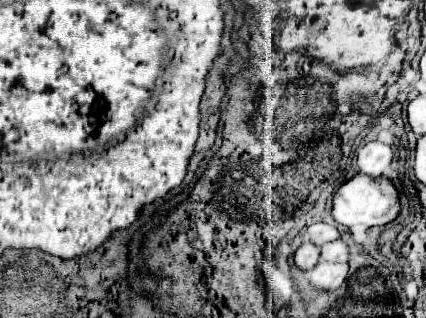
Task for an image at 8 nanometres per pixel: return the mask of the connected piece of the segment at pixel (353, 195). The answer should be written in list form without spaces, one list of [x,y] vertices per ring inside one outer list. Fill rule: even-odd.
[[[359,165],[357,166],[358,166],[357,174],[359,175],[356,174],[355,177],[353,177],[353,179],[349,179],[349,181],[347,181],[345,185],[341,185],[341,189],[339,189],[337,193],[335,193],[335,199],[333,199],[333,219],[335,219],[337,223],[341,223],[341,225],[347,225],[347,227],[353,227],[353,225],[367,225],[367,227],[373,227],[373,225],[387,225],[387,223],[391,223],[391,221],[395,221],[395,219],[397,219],[397,215],[399,215],[399,211],[401,211],[401,201],[399,201],[399,191],[397,191],[397,187],[395,187],[395,185],[391,183],[391,179],[387,179],[388,178],[387,175],[381,175],[381,177],[369,177],[367,173],[361,173],[361,171],[359,171]]]

